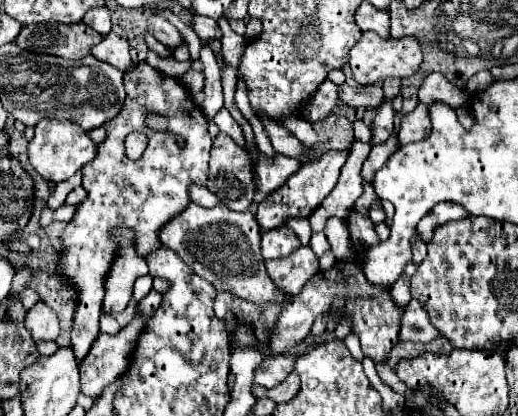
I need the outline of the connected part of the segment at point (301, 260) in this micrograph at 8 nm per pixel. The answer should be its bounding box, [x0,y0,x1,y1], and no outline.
[265,248,319,298]

